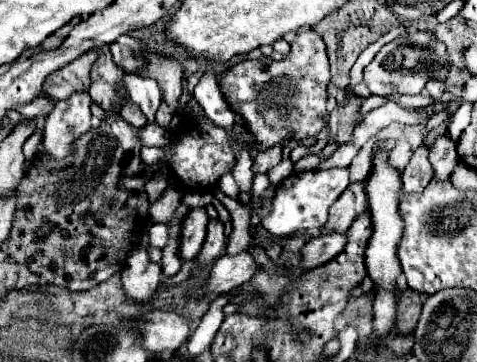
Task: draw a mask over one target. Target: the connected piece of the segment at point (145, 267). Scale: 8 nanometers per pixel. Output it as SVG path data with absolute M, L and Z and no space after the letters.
M132 251L126 259L126 269L122 271L124 291L134 301L146 301L158 289L162 275L162 265L148 259L146 251Z

